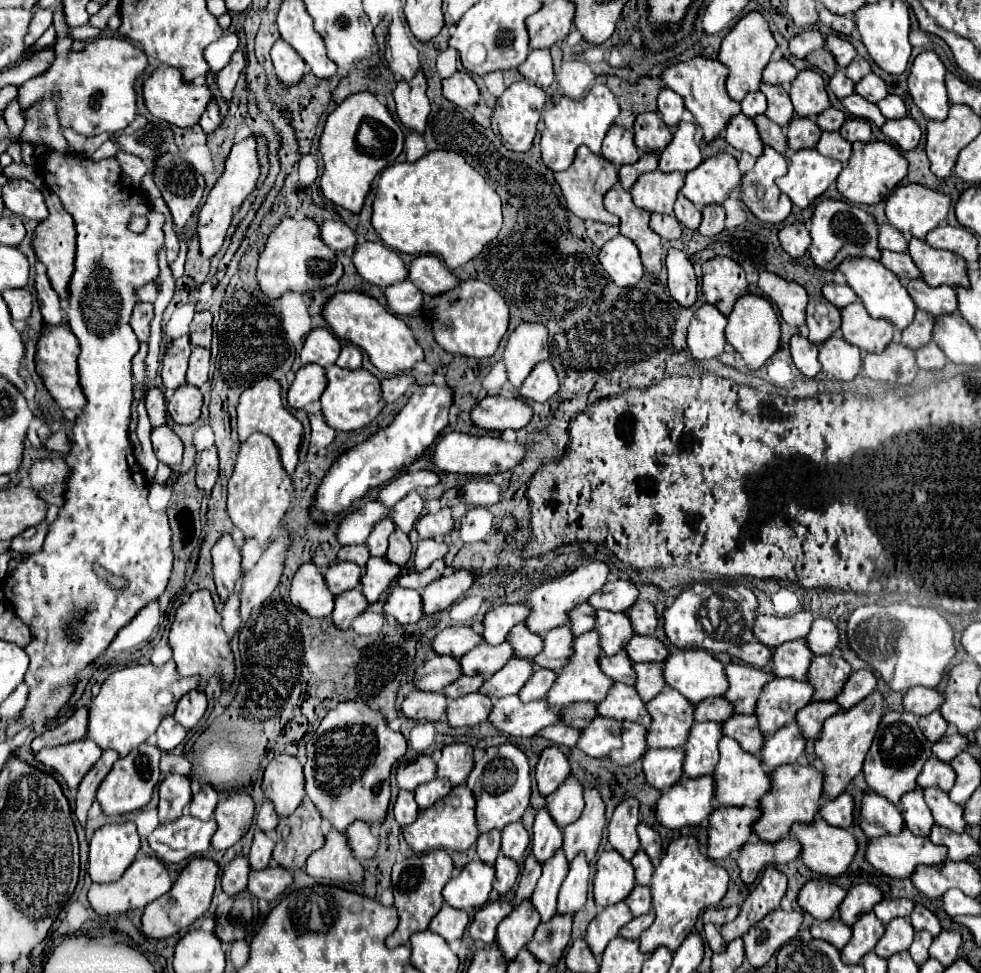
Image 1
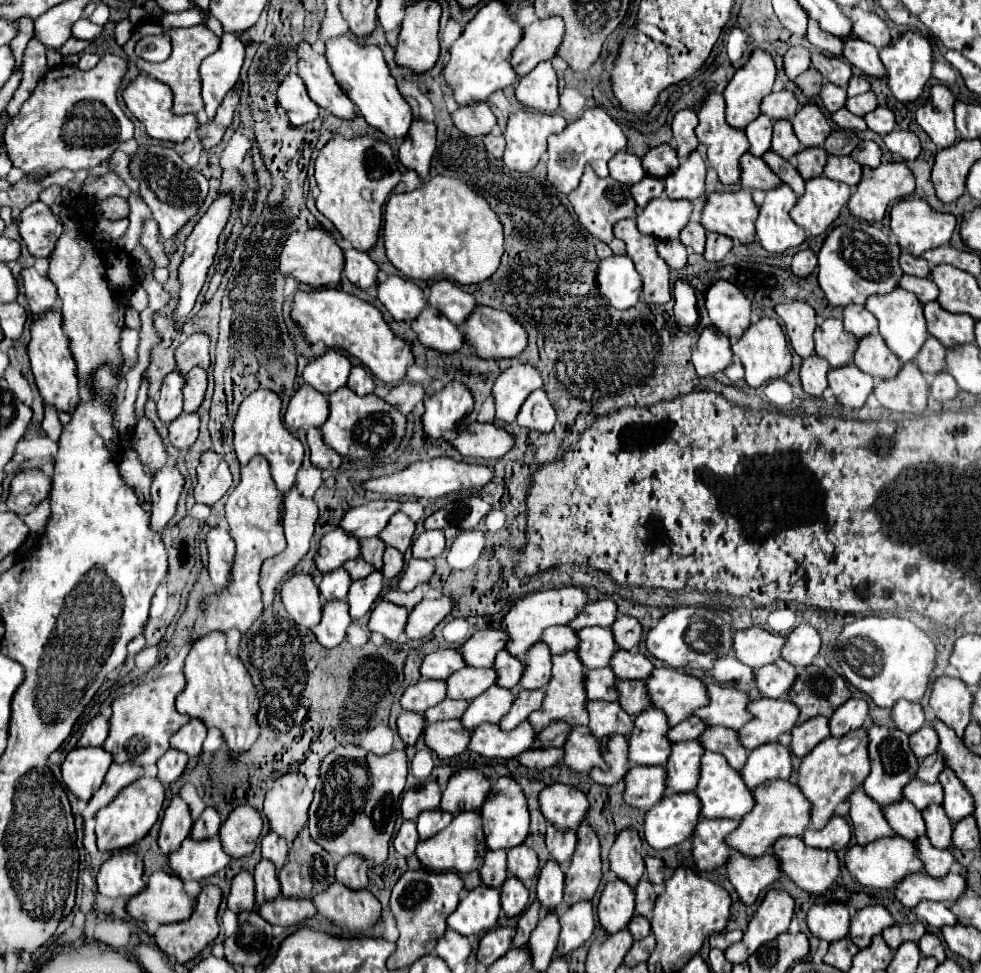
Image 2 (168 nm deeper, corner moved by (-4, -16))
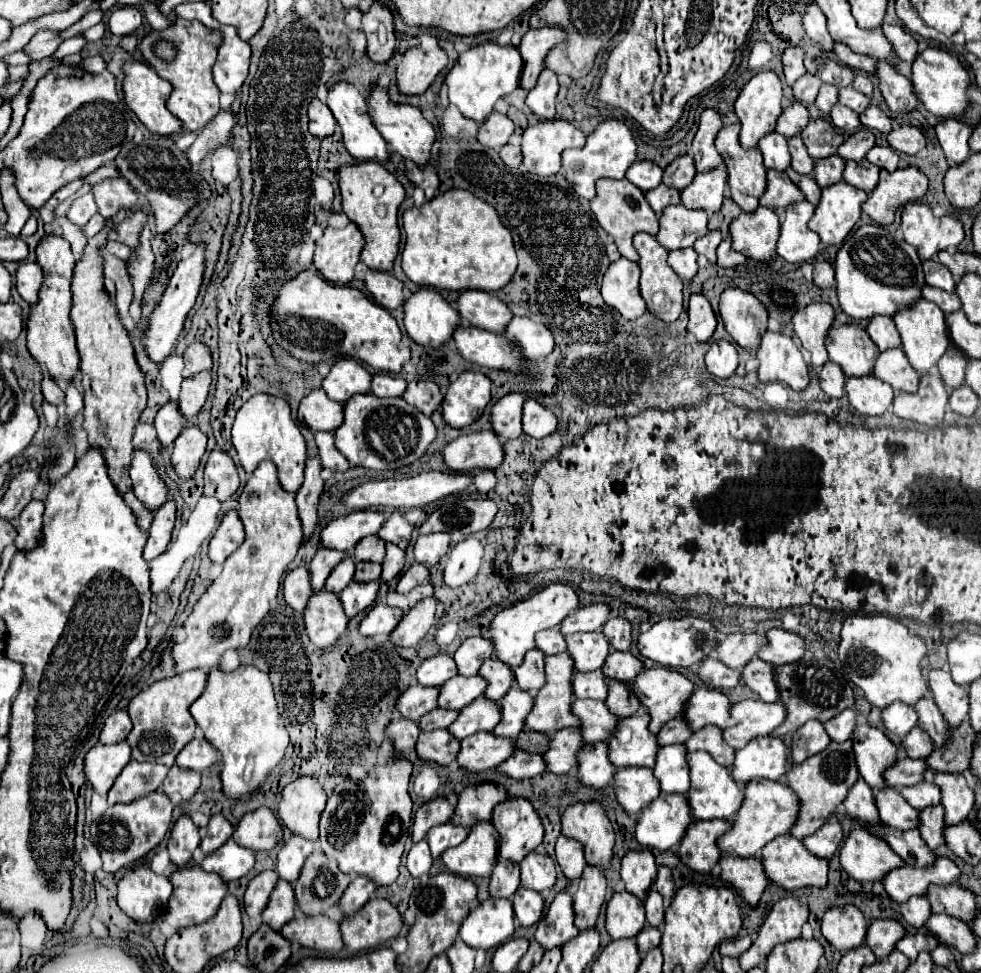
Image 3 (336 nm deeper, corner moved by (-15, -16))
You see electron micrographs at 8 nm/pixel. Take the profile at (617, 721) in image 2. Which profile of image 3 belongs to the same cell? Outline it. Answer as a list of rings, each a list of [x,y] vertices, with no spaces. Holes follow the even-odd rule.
[[[575,700],[571,712],[581,720],[581,736],[585,744],[603,742],[615,730],[619,718],[613,716],[601,700]]]

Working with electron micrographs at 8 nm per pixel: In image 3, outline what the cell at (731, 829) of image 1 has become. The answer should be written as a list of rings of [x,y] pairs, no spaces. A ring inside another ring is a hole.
[[[693,820],[679,844],[679,860],[693,872],[709,872],[721,856],[715,840],[729,828],[727,820]]]

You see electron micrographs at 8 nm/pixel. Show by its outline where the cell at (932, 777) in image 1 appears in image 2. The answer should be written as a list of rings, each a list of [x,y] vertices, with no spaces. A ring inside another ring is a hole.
[[[912,780],[912,784],[906,784],[904,798],[910,800],[918,810],[924,810],[930,804],[942,804],[944,790],[940,788],[940,782],[924,784],[922,780]]]

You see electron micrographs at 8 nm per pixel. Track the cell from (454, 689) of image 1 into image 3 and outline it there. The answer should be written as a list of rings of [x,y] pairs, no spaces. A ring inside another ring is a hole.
[[[435,708],[429,714],[425,714],[419,720],[419,728],[421,730],[437,730],[437,728],[447,728],[453,720],[457,718],[457,712],[453,710],[443,710],[443,708]]]

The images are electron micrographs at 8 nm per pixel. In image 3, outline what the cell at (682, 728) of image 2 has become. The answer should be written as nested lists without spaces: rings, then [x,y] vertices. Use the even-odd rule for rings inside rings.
[[[683,718],[671,720],[667,722],[667,726],[663,726],[657,734],[659,746],[667,746],[667,744],[685,744],[685,740],[691,736],[691,730],[685,726]]]

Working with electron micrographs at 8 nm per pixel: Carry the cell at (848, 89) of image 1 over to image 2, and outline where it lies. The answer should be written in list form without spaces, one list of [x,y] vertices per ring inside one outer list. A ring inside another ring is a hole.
[[[826,80],[826,82],[824,82],[824,88],[822,88],[822,92],[820,92],[820,98],[822,98],[824,108],[832,114],[832,112],[844,108],[848,96],[846,96],[846,90],[844,90],[844,88],[836,88],[836,84],[832,84],[832,82]]]

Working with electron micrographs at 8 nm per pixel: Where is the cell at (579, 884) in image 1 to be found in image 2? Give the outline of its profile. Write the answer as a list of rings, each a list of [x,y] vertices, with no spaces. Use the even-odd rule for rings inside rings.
[[[582,900],[566,908],[564,914],[560,914],[560,940],[558,940],[558,954],[570,954],[578,946],[582,946],[594,932],[594,912],[592,902]]]

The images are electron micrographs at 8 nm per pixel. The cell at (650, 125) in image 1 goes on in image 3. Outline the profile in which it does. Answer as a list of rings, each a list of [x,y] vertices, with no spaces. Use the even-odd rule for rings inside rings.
[[[679,156],[677,160],[673,160],[663,174],[663,184],[683,190],[691,184],[691,180],[695,178],[697,170],[693,170],[693,160],[691,156]]]

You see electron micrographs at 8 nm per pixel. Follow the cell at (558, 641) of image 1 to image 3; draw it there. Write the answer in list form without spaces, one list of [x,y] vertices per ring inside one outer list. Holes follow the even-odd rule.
[[[533,648],[531,652],[527,652],[527,656],[523,658],[523,664],[513,668],[513,676],[515,682],[521,690],[525,692],[537,692],[543,684],[545,684],[545,672],[543,672],[543,652],[539,652],[537,648]]]

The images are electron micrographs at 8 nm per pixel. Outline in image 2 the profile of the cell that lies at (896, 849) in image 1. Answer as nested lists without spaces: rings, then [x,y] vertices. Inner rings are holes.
[[[900,836],[894,838],[882,838],[876,842],[870,842],[868,846],[854,846],[846,852],[846,868],[850,870],[850,874],[868,888],[878,888],[878,890],[892,890],[896,888],[896,884],[900,884],[900,880],[904,880],[910,874],[922,872],[924,864],[922,860],[916,856],[916,846],[910,840],[904,840]]]

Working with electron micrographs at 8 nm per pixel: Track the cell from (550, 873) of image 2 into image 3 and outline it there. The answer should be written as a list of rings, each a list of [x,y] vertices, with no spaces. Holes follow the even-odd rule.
[[[563,890],[555,896],[545,918],[537,924],[533,938],[543,946],[543,950],[553,950],[577,934],[579,930],[573,924],[573,898],[567,890]]]

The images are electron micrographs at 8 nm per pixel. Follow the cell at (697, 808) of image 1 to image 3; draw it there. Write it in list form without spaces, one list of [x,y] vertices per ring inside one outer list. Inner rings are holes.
[[[659,794],[637,818],[635,838],[645,848],[675,848],[691,824],[689,802],[683,794]]]

